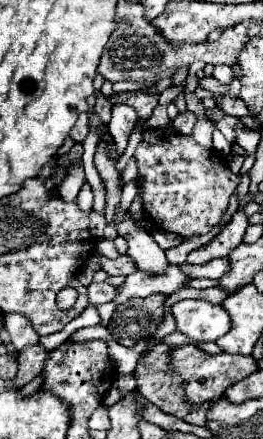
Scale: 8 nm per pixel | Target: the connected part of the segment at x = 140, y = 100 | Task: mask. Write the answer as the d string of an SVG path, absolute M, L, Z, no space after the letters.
M137 90L137 92L119 92L109 96L109 102L115 104L127 104L133 106L137 110L139 120L147 120L151 118L155 106L157 106L157 94L151 94L147 90Z

